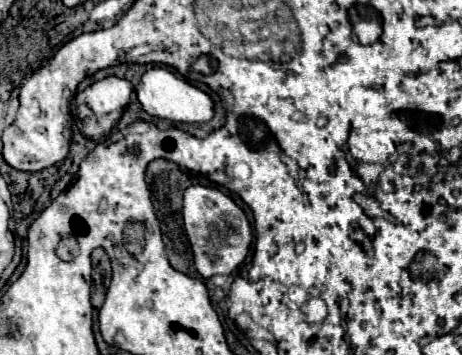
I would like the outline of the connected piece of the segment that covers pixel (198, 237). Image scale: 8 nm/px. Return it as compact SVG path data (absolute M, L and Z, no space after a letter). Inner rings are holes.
M190 186L184 192L184 230L188 234L192 252L194 252L194 266L204 278L212 278L216 274L232 274L246 258L250 244L254 241L253 229L246 218L246 214L236 206L236 202L220 192L218 188L208 186ZM210 256L218 256L216 262Z

